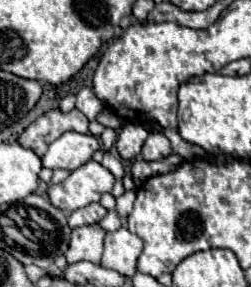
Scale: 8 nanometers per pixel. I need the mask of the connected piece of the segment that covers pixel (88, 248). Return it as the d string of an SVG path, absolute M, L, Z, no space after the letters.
M83 225L79 229L73 229L71 243L65 253L67 263L77 263L83 259L91 263L99 263L103 253L103 237L105 231L97 225Z

